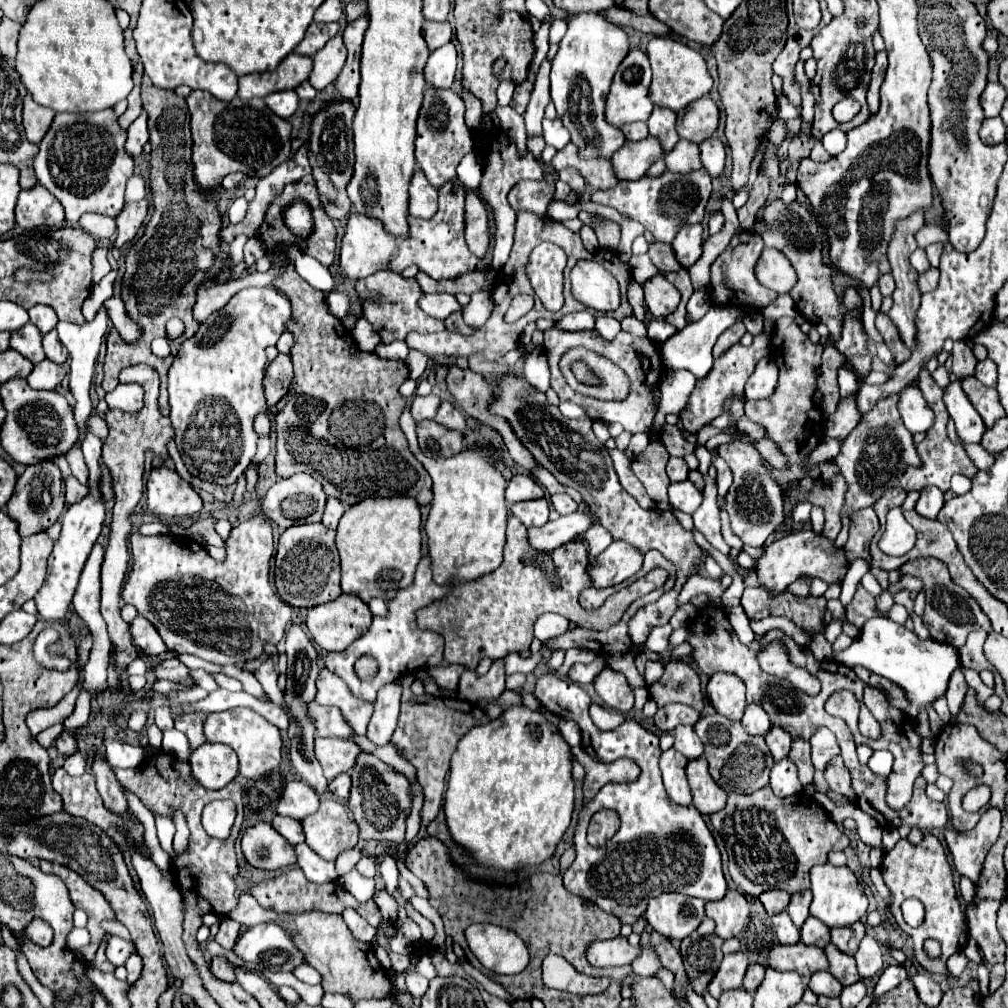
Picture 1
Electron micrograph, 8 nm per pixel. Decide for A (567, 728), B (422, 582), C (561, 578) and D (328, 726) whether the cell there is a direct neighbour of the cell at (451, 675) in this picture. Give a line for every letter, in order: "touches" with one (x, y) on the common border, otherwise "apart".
A: apart
B: touches (435, 665)
C: touches (457, 663)
D: apart

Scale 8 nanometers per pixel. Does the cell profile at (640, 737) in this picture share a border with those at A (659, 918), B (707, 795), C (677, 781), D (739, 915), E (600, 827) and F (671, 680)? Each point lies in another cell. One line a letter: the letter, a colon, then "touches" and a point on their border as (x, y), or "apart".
A: touches (672, 891)
B: touches (697, 810)
C: touches (665, 787)
D: touches (716, 900)
E: touches (613, 835)
F: apart

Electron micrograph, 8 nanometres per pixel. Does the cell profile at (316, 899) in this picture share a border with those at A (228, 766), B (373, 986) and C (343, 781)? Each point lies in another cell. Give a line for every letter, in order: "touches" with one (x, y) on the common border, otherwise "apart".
A: apart
B: touches (290, 912)
C: apart

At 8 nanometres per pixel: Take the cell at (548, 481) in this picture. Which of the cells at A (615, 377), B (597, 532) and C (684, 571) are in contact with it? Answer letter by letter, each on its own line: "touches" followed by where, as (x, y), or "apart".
A: apart
B: apart
C: touches (559, 480)

